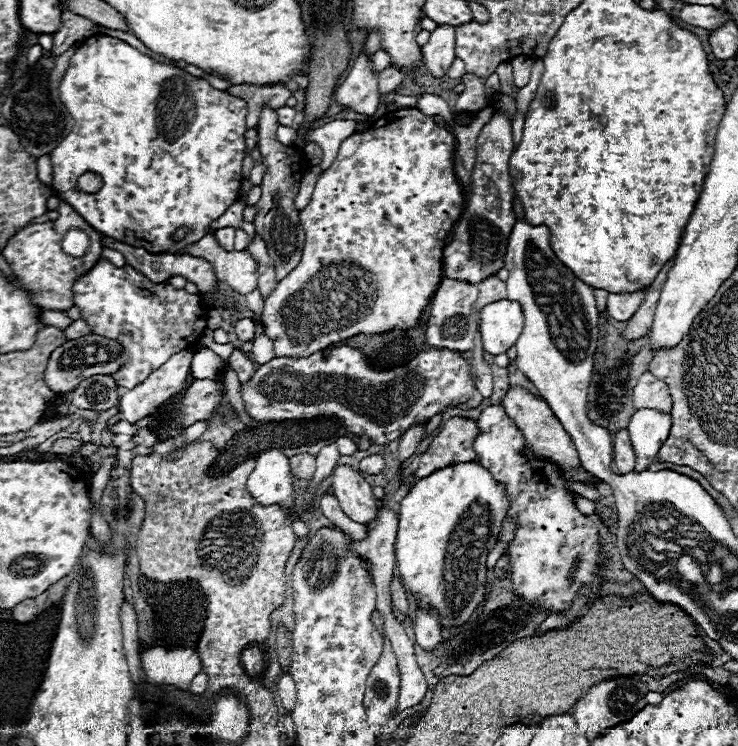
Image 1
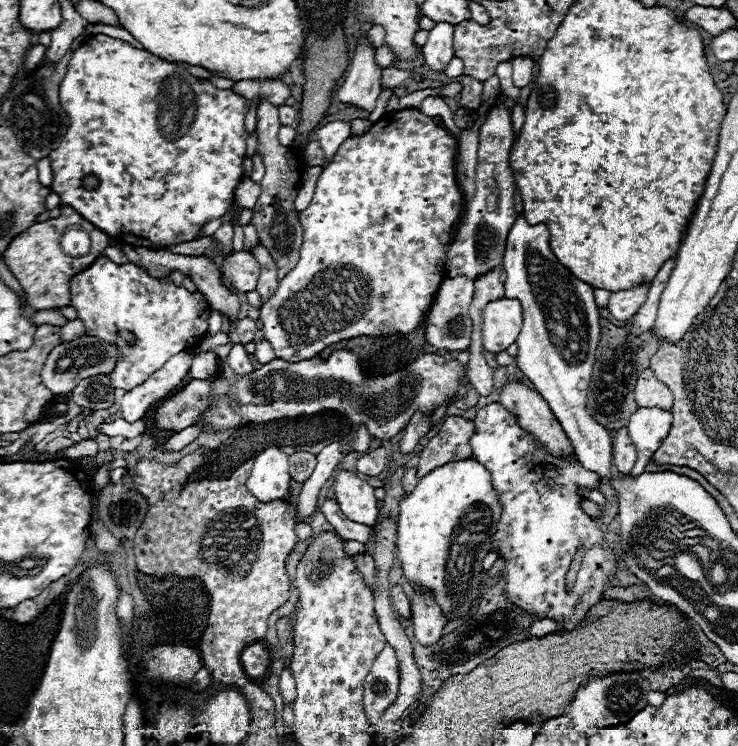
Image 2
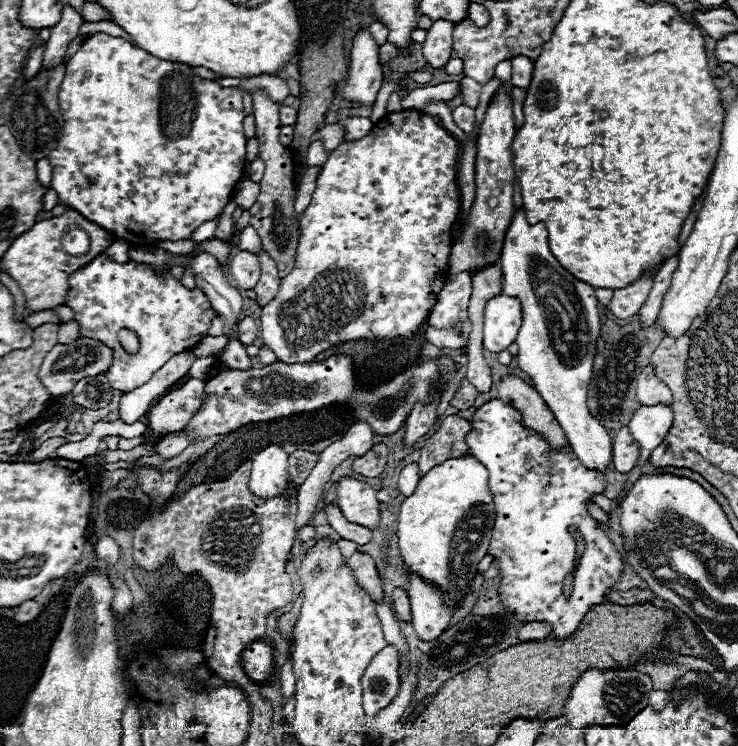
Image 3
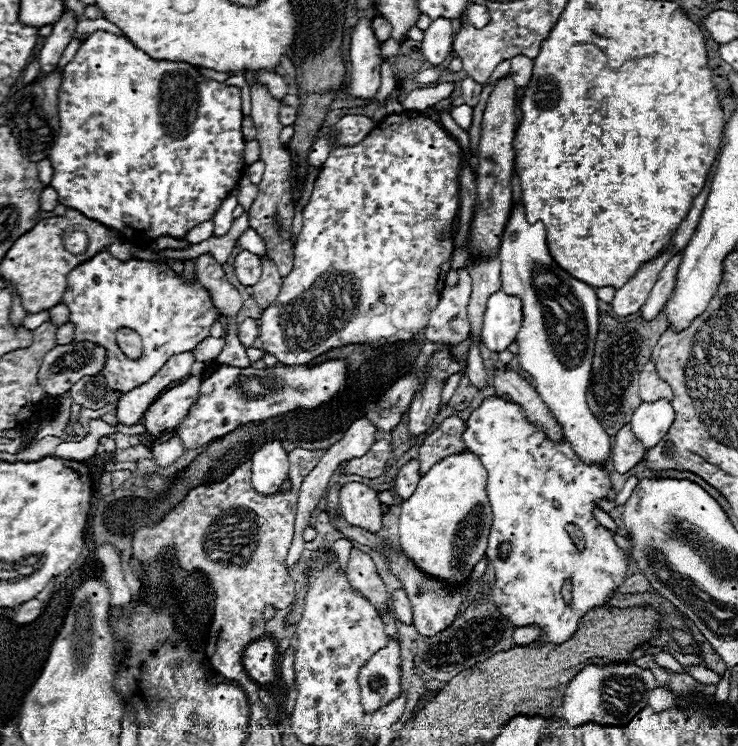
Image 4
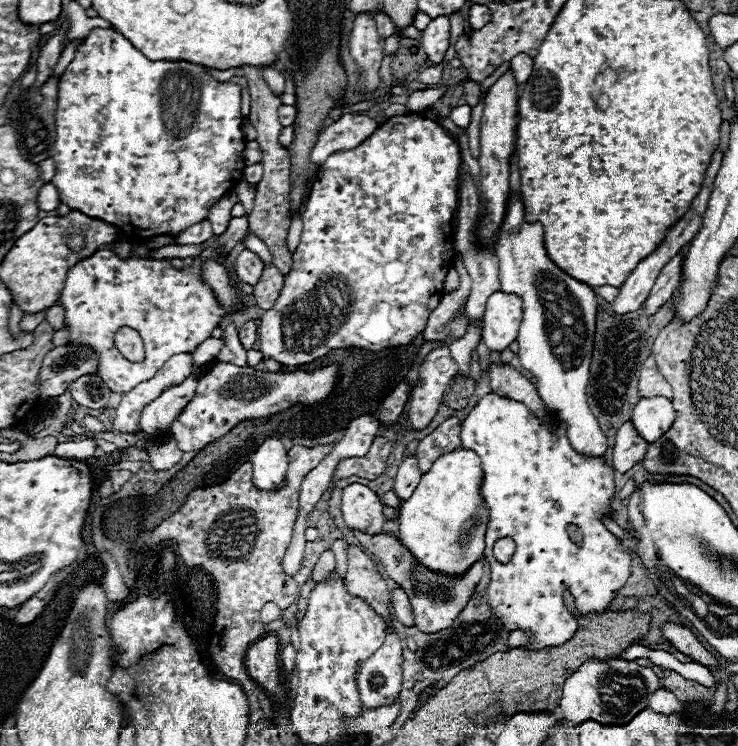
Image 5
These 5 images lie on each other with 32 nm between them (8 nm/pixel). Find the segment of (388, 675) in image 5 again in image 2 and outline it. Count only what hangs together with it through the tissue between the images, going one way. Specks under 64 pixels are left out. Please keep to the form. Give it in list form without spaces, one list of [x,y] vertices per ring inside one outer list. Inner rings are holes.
[[[386,644],[386,648],[378,654],[372,664],[366,682],[364,682],[364,712],[372,724],[380,720],[380,716],[396,702],[400,686],[400,670],[394,648]]]

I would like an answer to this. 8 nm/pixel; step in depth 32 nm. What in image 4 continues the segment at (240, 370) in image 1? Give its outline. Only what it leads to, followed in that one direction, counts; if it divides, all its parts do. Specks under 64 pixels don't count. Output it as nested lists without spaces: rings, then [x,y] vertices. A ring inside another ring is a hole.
[[[230,324],[226,328],[226,346],[224,350],[216,356],[216,362],[220,364],[228,364],[228,366],[236,366],[236,368],[248,368],[250,360],[246,356],[246,348],[244,344],[238,340],[236,334],[236,324]]]

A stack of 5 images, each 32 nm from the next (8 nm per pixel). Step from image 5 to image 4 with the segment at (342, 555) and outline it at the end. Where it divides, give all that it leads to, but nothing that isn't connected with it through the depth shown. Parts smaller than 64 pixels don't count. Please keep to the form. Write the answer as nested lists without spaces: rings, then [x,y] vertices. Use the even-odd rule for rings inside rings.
[[[340,538],[340,540],[334,542],[334,550],[338,552],[338,560],[340,560],[341,570],[345,570],[347,567],[346,560],[350,558],[352,548],[354,548],[354,544],[352,544],[350,540],[346,540],[346,538]]]

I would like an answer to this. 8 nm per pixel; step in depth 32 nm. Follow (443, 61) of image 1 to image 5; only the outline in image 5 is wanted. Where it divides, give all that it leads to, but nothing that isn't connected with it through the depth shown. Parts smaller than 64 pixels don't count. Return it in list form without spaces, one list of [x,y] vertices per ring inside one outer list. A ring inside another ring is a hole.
[[[434,18],[426,30],[422,30],[422,48],[432,64],[440,64],[450,48],[450,18]]]

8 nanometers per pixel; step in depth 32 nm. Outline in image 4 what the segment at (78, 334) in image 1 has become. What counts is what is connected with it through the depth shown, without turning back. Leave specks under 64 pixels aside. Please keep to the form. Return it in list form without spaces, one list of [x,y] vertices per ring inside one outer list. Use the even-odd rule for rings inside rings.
[[[66,322],[66,324],[62,324],[62,326],[58,328],[58,332],[56,332],[56,342],[58,342],[58,344],[70,344],[72,340],[74,340],[74,324]]]

